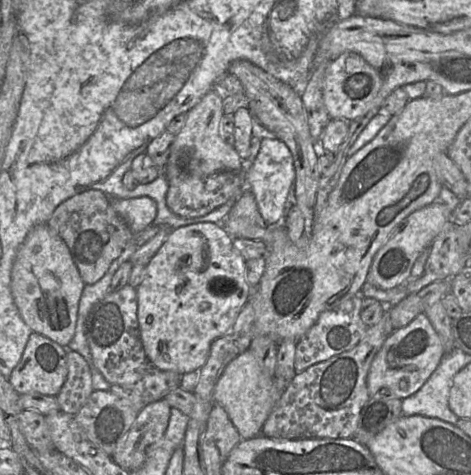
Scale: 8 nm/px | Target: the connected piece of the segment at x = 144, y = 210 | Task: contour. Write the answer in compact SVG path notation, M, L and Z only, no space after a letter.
M149 197L110 198L115 212L126 222L133 234L150 226L157 214L156 202Z

